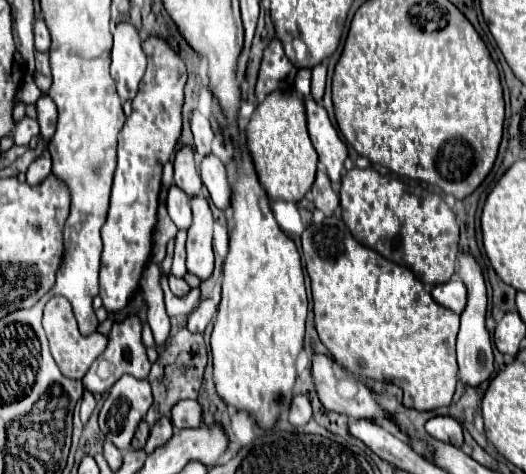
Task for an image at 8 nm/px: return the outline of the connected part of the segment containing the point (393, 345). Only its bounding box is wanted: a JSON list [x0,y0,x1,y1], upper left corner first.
[302,217,458,411]

